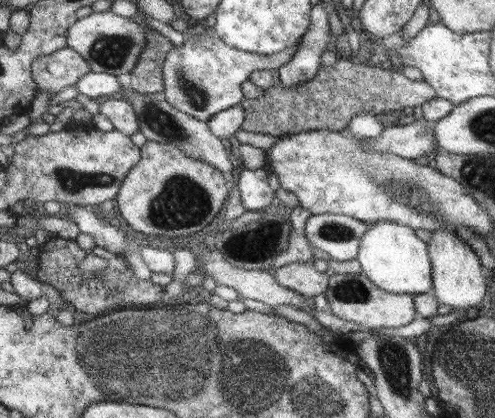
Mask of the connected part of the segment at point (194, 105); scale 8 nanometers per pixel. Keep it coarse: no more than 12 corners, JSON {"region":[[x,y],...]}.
{"region":[[192,27],[163,61],[164,101],[207,122],[240,104],[249,73],[297,45],[258,55]]}

